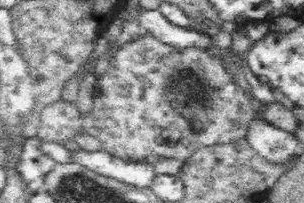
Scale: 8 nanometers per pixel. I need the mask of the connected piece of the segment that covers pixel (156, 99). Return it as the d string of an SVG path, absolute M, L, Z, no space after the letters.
M142 29L141 35L139 35L137 39L123 43L123 45L121 45L121 47L114 52L113 57L109 60L109 69L105 71L105 75L100 78L96 78L97 81L95 81L93 88L94 104L89 116L85 117L85 115L81 113L81 109L79 109L77 101L71 102L60 99L57 102L51 103L39 110L39 115L37 116L38 126L35 128L34 134L43 138L45 142L50 142L51 144L61 144L69 143L69 141L75 142L75 137L77 137L77 135L87 133L87 135L91 134L92 136L98 138L101 142L100 151L109 153L114 157L119 157L120 159L123 159L123 161L130 163L146 162L153 166L153 163L157 163L159 159L169 158L181 161L182 167L184 166L185 159L189 159L189 157L193 155L193 152L198 149L221 146L221 144L233 144L234 142L244 139L247 136L247 129L249 128L251 121L254 119L254 111L252 109L250 99L247 97L242 87L234 81L229 83L229 75L217 75L217 63L214 63L214 61L217 61L217 59L211 58L209 54L204 53L204 51L201 51L200 49L179 49L165 43L163 40L159 40L157 37L154 37L152 33Z

